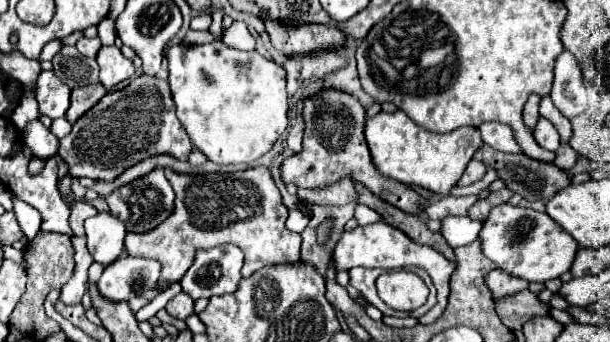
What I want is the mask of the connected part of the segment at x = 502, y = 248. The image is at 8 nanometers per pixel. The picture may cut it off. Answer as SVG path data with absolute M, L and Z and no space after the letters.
M510 204L496 206L490 212L480 232L480 242L486 256L494 260L498 268L528 282L546 282L552 278L560 278L564 272L570 270L578 252L578 242L574 242L574 238L570 238L546 212Z

